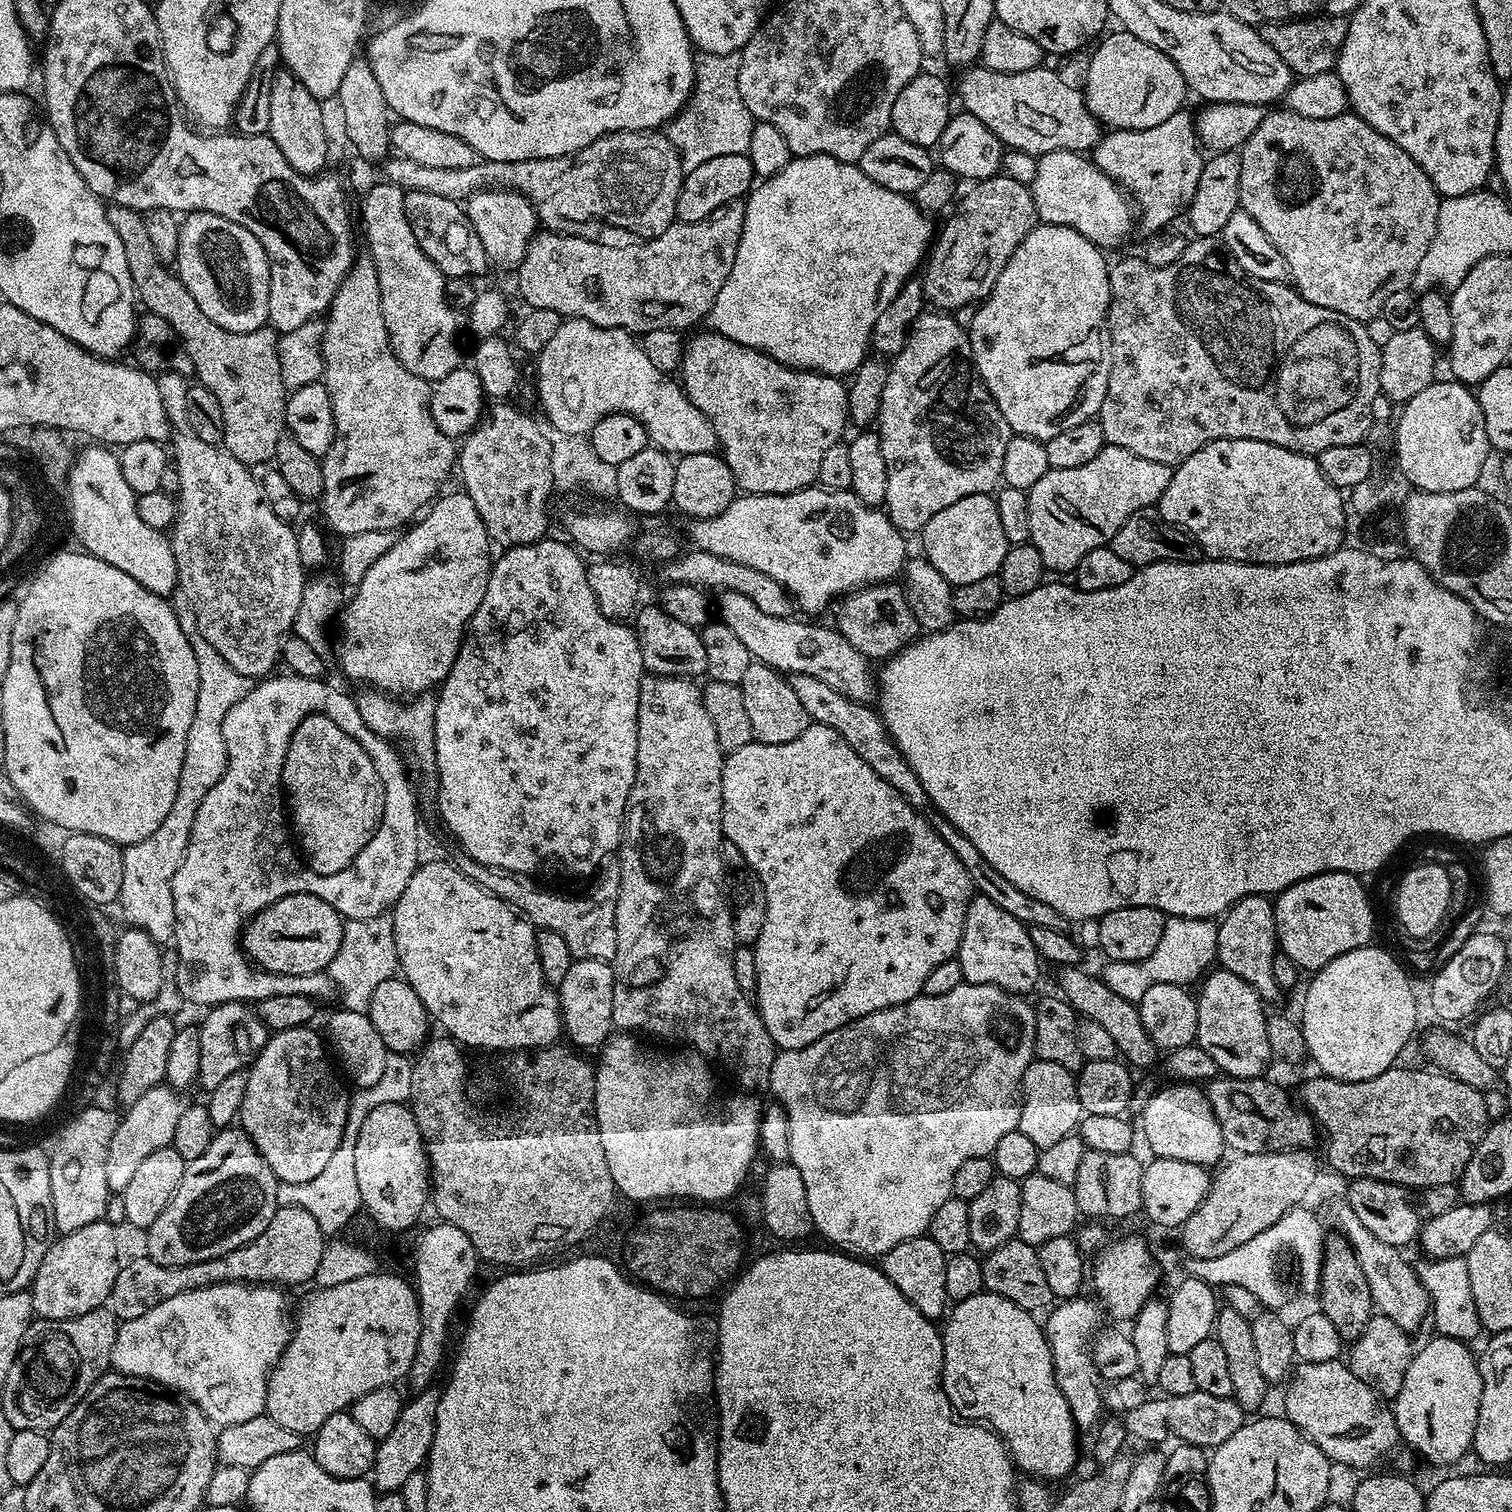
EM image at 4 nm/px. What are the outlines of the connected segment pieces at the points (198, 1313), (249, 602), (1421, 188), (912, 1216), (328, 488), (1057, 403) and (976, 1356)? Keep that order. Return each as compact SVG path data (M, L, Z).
M215 1284L214 1286L206 1286L205 1288L195 1288L194 1290L186 1290L186 1294L178 1294L175 1298L166 1298L166 1302L158 1302L158 1306L154 1306L154 1310L146 1310L146 1314L141 1314L139 1318L133 1320L123 1321L116 1329L116 1337L114 1338L114 1350L112 1351L111 1367L118 1372L124 1372L128 1376L137 1376L138 1378L146 1378L153 1380L159 1384L165 1384L167 1388L174 1392L182 1392L184 1395L190 1397L197 1406L208 1415L208 1419L216 1426L227 1426L230 1424L237 1424L238 1422L250 1422L250 1418L258 1418L265 1415L264 1399L266 1398L266 1390L268 1389L268 1377L272 1375L273 1368L280 1362L280 1355L286 1350L288 1340L292 1337L292 1329L294 1327L293 1321L290 1319L290 1312L288 1316L288 1304L284 1301L284 1296L279 1287L270 1284Z
M171 370L161 371L156 381L158 394L162 394L162 406L166 406L170 456L180 483L176 522L170 529L180 579L179 591L194 610L195 629L210 642L210 646L214 646L214 650L218 650L218 654L222 654L222 658L226 658L226 662L230 662L230 666L234 666L234 670L238 670L238 674L249 678L267 677L275 669L272 667L280 656L284 635L293 631L295 616L302 603L306 569L302 558L298 558L297 529L270 510L270 502L264 497L264 485L249 465L227 455L223 447L202 442L202 438L190 430L186 410L189 381Z
M1287 110L1281 112L1269 111L1265 115L1264 121L1250 134L1248 141L1239 149L1240 161L1242 162L1242 182L1240 183L1240 208L1262 230L1266 230L1266 238L1274 242L1278 254L1286 258L1288 266L1288 275L1291 283L1294 285L1297 294L1306 298L1306 302L1314 302L1314 306L1326 306L1326 310L1338 310L1338 314L1346 314L1346 318L1354 318L1361 322L1369 322L1374 318L1377 319L1383 310L1383 303L1390 294L1397 293L1407 289L1412 283L1415 271L1421 265L1422 258L1426 255L1426 250L1430 249L1431 240L1435 236L1436 227L1438 226L1438 210L1442 199L1437 192L1434 182L1390 138L1378 134L1374 126L1362 122L1355 114L1345 114L1335 116L1334 118L1302 118L1302 114L1294 114Z
M965 982L954 986L954 990L949 990L946 994L938 994L937 996L925 996L921 994L905 1004L899 1004L886 1010L878 1010L874 1014L866 1014L862 1018L858 1018L854 1022L850 1022L846 1026L842 1026L822 1038L818 1038L818 1042L814 1042L805 1048L799 1048L798 1050L786 1048L777 1051L774 1058L774 1066L770 1070L768 1088L770 1092L776 1095L773 1096L775 1103L782 1105L790 1118L790 1154L788 1155L788 1160L798 1170L798 1174L802 1174L802 1186L806 1186L806 1202L810 1202L810 1218L812 1219L813 1229L817 1233L821 1232L832 1243L829 1245L839 1246L845 1253L855 1254L860 1258L883 1258L890 1250L894 1250L894 1246L898 1246L898 1242L906 1242L910 1238L918 1238L927 1233L930 1222L934 1218L934 1214L942 1206L942 1202L953 1199L952 1187L954 1186L954 1173L958 1171L958 1166L962 1166L962 1162L967 1162L969 1158L991 1157L994 1146L998 1146L1000 1139L1006 1134L1017 1131L1020 1127L1020 1102L1024 1086L1024 1075L1036 1055L1036 1047L1034 1046L1035 1013L1036 1010L1033 1001L1031 999L1028 1001L1028 998L1025 998L1023 995L1007 992L993 984L969 984Z
M357 255L352 261L352 268L346 274L342 286L338 290L332 304L326 313L325 337L322 338L322 354L324 355L324 375L322 382L330 394L330 406L334 410L334 442L330 450L322 457L322 486L324 491L319 495L319 503L324 503L324 516L328 524L337 532L340 538L371 531L396 532L403 529L409 522L415 521L441 495L440 487L448 475L453 475L458 464L458 444L455 439L448 437L438 428L431 413L431 394L433 385L427 380L418 378L398 362L392 349L390 334L386 330L386 318L382 316L382 290L378 290L378 270L371 255Z
M1037 223L1035 228L1022 238L1018 250L1010 254L1010 262L1006 262L1006 270L998 274L998 282L994 290L975 309L972 316L972 328L967 329L968 341L972 347L972 363L980 381L988 387L998 410L1002 410L1002 418L1017 436L1029 436L1035 440L1046 441L1054 438L1054 434L1062 434L1062 430L1070 430L1082 422L1099 417L1100 407L1108 393L1110 378L1110 354L1112 343L1108 333L1108 307L1110 306L1110 278L1108 277L1109 261L1104 261L1105 253L1097 248L1093 240L1087 240L1078 230L1070 230L1070 226L1054 226Z
M987 1290L974 1294L974 1298L955 1301L942 1324L942 1382L952 1411L961 1421L979 1422L991 1428L1007 1446L1012 1463L1021 1473L1053 1482L1062 1479L1076 1464L1078 1427L1056 1381L1045 1329L1036 1319L1022 1306L1014 1306L1014 1302Z

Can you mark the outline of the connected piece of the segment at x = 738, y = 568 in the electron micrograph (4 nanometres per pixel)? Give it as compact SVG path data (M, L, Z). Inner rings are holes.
M692 550L689 553L689 556L681 555L667 565L667 579L671 583L693 584L705 590L716 588L715 590L743 594L744 597L750 598L750 602L754 602L754 606L758 606L758 610L763 610L766 614L774 614L774 618L786 618L793 615L793 597L781 584L774 582L770 574L762 574L762 570L754 570L754 566L742 566L738 562L723 560L709 552Z

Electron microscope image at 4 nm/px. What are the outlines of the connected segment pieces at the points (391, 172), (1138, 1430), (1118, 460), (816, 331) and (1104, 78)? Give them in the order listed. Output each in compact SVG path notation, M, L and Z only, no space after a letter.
M663 131L611 132L570 156L554 158L526 158L518 162L494 162L481 159L474 166L462 170L437 170L434 166L422 166L422 162L399 154L383 161L383 179L399 188L413 192L426 190L426 194L442 194L457 202L467 202L471 196L485 188L507 188L509 192L520 192L532 204L536 219L545 229L564 232L564 223L584 224L587 220L609 220L616 228L633 232L636 238L651 238L662 235L676 220L678 194L686 175L680 156Z
M1191 1392L1177 1396L1157 1395L1149 1398L1138 1410L1123 1413L1122 1421L1129 1437L1137 1436L1148 1446L1164 1446L1167 1440L1193 1444L1205 1450L1214 1450L1226 1438L1231 1438L1246 1423L1246 1413L1231 1396L1215 1396L1205 1392Z
M1113 444L1100 451L1098 458L1090 458L1086 466L1074 466L1070 470L1049 468L1032 488L1027 489L1030 502L1030 543L1042 554L1042 562L1049 572L1061 574L1075 573L1078 562L1090 554L1090 550L1098 550L1111 545L1114 534L1134 510L1151 508L1159 505L1160 495L1170 486L1172 468L1162 462L1150 462L1150 458L1138 458L1138 454L1130 454L1130 450L1122 450Z
M797 156L786 166L782 166L778 174L763 177L744 200L744 225L742 238L738 242L738 254L734 254L730 278L726 278L722 290L718 290L718 298L714 298L714 306L708 311L707 327L734 342L765 352L770 358L791 368L800 368L803 372L821 372L827 376L851 377L869 355L874 322L878 322L882 310L886 310L886 306L894 302L894 294L902 290L906 281L913 279L915 272L912 271L916 267L919 269L922 261L929 255L934 228L932 232L932 224L928 220L931 220L929 213L923 212L911 195L878 186L874 178L866 178L866 174L862 174L859 163L847 164L829 156Z
M1109 31L1091 49L1088 73L1082 83L1084 101L1090 114L1094 114L1094 118L1109 129L1150 130L1150 126L1166 122L1170 114L1185 107L1184 79L1178 66L1166 58L1162 50L1154 50L1154 46L1142 42L1142 38L1134 38L1134 34L1115 31Z

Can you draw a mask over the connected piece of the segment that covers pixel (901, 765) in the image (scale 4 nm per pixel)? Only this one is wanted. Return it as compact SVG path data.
M793 675L791 681L794 695L801 700L811 723L830 726L830 730L838 730L838 734L842 734L847 744L858 753L858 758L869 764L880 777L886 778L886 782L890 782L890 786L894 786L894 790L898 790L898 794L902 794L902 798L906 798L910 806L914 806L922 813L927 813L932 808L930 794L926 794L922 782L918 782L918 774L914 774L910 762L906 762L902 750L898 750L894 738L884 725L884 719L875 707L846 698L846 694L838 694L834 686L826 686L826 682L818 682L818 678L813 676Z

